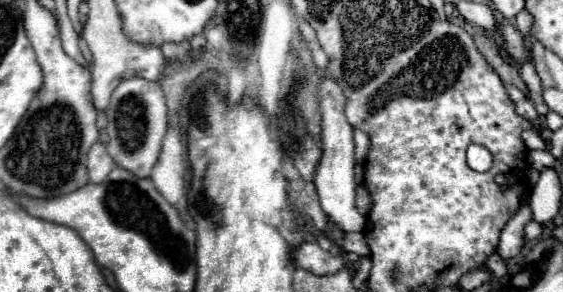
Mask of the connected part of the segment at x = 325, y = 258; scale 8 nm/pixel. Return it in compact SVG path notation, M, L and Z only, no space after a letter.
M302 243L294 255L294 263L314 275L332 275L346 265L340 255L324 251L318 243Z

